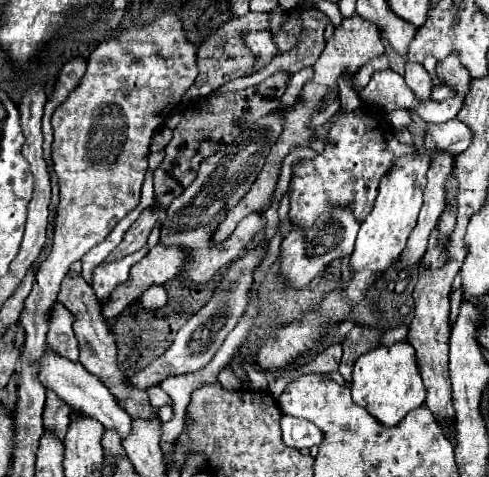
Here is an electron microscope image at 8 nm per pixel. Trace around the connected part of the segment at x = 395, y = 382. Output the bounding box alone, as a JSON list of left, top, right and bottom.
[351,341,425,425]

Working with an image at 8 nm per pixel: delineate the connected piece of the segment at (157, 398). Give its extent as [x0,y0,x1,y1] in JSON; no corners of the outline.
[147,386,173,408]

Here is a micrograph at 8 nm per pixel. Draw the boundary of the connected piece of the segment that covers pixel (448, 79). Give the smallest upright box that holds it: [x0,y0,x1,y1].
[435,53,471,97]

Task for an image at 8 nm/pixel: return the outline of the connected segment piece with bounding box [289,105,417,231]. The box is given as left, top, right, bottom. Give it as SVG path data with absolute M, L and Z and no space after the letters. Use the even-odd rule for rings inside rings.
M365 105L351 113L337 111L331 117L331 129L325 137L323 153L313 159L301 159L293 167L289 183L291 225L305 231L317 221L317 217L335 209L351 209L357 221L363 221L371 213L381 177L391 171L399 157L417 153L415 145L401 143L395 137L395 131L385 117L387 115L381 109L367 109Z

